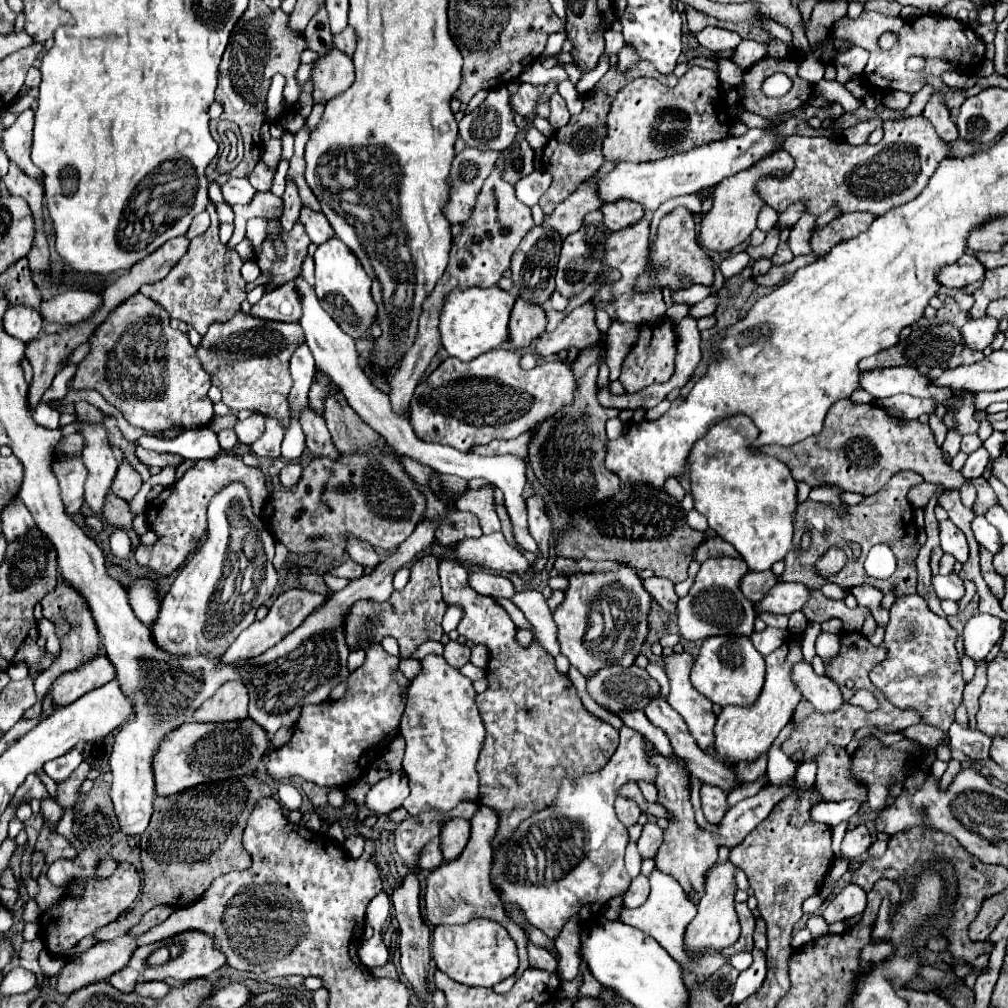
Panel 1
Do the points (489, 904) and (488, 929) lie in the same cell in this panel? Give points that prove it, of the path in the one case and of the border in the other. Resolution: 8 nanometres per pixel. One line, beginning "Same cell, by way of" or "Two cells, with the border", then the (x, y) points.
Two cells, with the border (436, 926), (464, 925), (470, 923), (470, 920), (480, 918), (502, 923), (502, 926), (508, 929), (510, 936), (518, 947), (519, 966), (513, 977)

